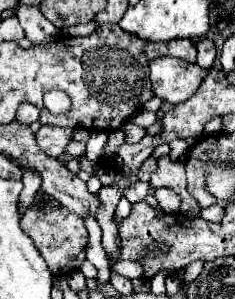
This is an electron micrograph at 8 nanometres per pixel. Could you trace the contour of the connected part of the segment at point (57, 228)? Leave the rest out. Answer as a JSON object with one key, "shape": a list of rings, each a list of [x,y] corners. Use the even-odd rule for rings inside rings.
{"shape":[[[60,205],[46,207],[46,211],[42,211],[42,207],[30,207],[20,219],[20,227],[34,241],[34,245],[40,251],[40,255],[44,257],[48,269],[56,277],[66,277],[71,275],[69,273],[79,269],[86,247],[86,239],[88,239],[84,219],[80,219],[78,215],[72,215],[66,207],[60,207]]]}

